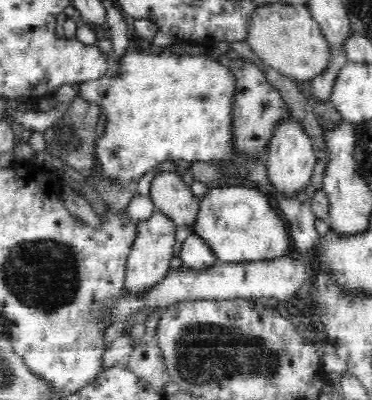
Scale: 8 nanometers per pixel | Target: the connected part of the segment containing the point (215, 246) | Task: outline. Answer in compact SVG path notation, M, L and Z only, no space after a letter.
M217 184L200 202L193 233L208 243L218 261L271 262L289 255L289 233L283 219L271 207L269 197L252 185Z

